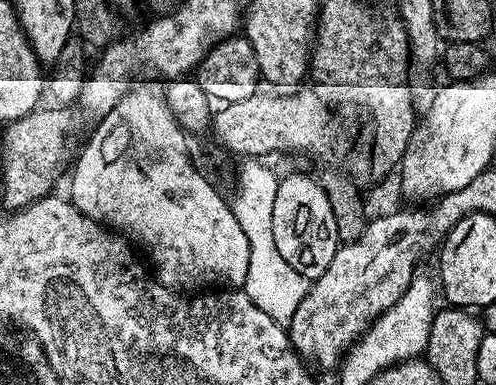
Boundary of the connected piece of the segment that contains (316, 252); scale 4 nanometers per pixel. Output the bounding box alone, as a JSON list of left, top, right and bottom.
[270,175,338,281]

